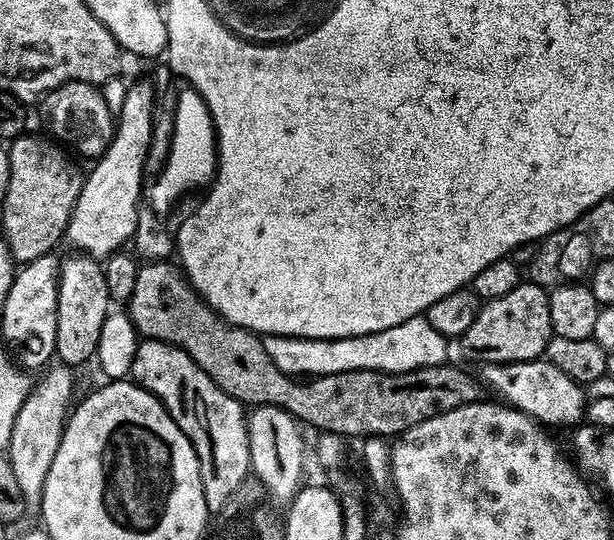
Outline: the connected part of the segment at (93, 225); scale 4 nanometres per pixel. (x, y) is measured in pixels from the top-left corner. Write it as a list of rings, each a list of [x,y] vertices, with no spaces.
[[[152,80],[132,82],[123,99],[123,107],[116,110],[113,138],[109,140],[102,157],[92,162],[93,170],[87,173],[79,191],[78,201],[64,233],[70,250],[80,251],[86,257],[104,259],[128,246],[136,231],[137,206],[142,204],[141,181],[145,177],[145,156],[153,138]]]

